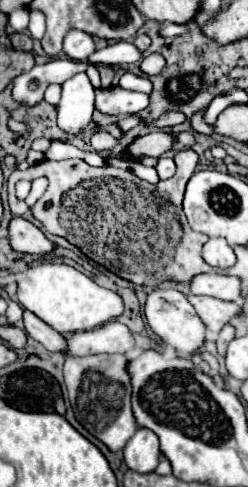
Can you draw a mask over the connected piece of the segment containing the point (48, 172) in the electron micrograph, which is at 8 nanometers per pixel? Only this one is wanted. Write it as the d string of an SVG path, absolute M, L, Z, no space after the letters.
M45 160L23 172L27 180L39 176L49 178L49 188L33 206L33 216L47 232L63 236L119 278L135 286L157 286L167 280L191 282L201 272L221 272L203 262L201 246L207 236L191 230L181 208L189 174L179 190L179 182L149 184L127 170L95 168L83 160Z

